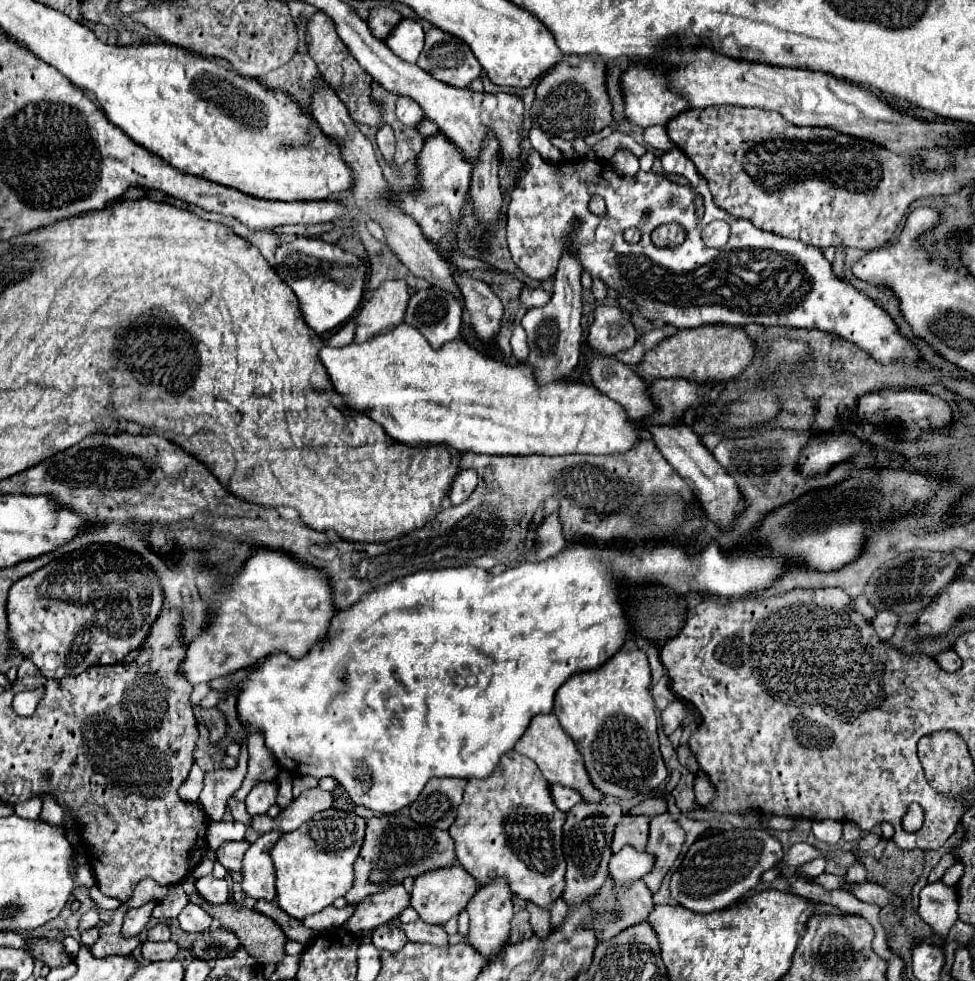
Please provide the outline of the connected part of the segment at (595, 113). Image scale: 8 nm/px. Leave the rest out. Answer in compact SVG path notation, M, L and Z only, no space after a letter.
M567 55L555 69L541 77L535 103L531 107L531 117L537 127L541 127L551 137L561 139L585 139L613 121L611 97L607 91L607 63L601 57L581 57Z

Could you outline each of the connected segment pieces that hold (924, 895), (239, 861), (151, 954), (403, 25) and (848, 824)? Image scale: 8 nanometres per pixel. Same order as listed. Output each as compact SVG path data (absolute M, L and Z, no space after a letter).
M941 881L929 883L921 889L921 901L917 913L925 923L933 927L937 935L947 935L947 931L957 921L957 895L953 887Z
M231 841L223 843L217 849L217 861L227 867L229 871L241 871L243 869L243 855L247 851L249 843L247 841Z
M145 941L141 947L141 955L145 961L171 961L175 959L179 947L173 941L165 941L165 943L153 943L153 941Z
M403 19L387 37L387 47L407 63L415 63L423 49L423 27L415 19Z
M843 821L843 839L845 841L857 841L861 837L861 829L853 821Z

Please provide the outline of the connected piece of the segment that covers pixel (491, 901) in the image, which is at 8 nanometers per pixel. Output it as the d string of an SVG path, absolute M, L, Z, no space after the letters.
M497 879L497 881L491 881L489 885L483 885L467 905L467 913L469 913L469 945L477 953L481 953L487 961L497 957L501 953L501 949L509 943L509 935L511 935L511 925L509 923L511 923L511 917L513 917L511 897L513 895L511 895L511 889L507 887L507 883Z

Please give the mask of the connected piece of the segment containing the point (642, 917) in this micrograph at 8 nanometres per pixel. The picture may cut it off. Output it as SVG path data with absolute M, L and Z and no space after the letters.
M607 877L605 885L597 891L597 895L593 895L591 899L591 907L593 907L593 921L587 923L587 929L595 929L595 933L599 933L599 939L611 939L617 933L621 933L623 929L637 925L641 921L647 921L651 909L653 909L653 899L651 899L651 891L647 889L647 885L643 881L633 881L631 885L623 885L623 889L615 889L615 883L611 881L611 877Z

